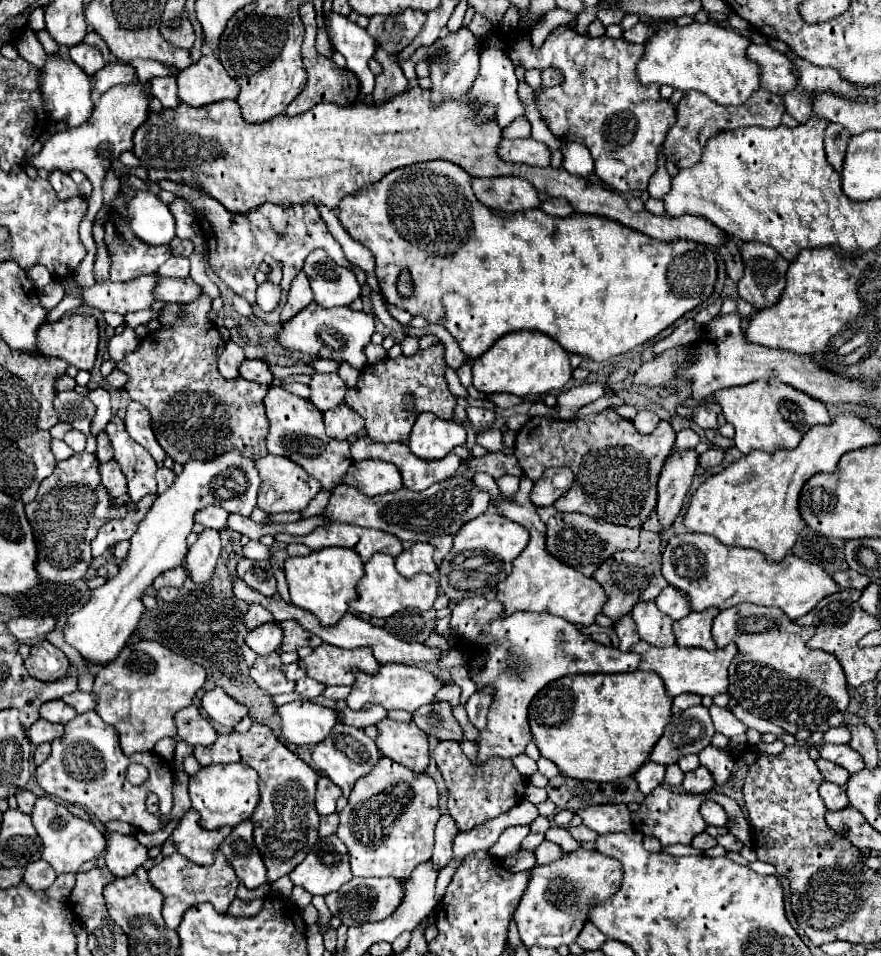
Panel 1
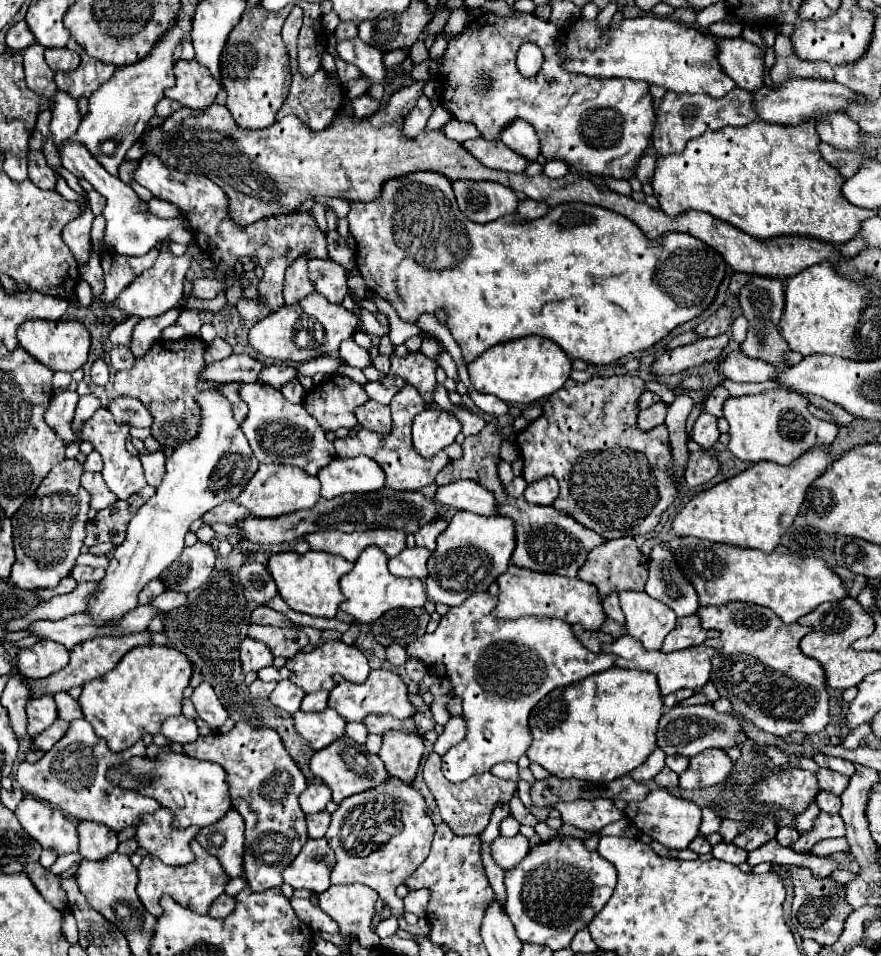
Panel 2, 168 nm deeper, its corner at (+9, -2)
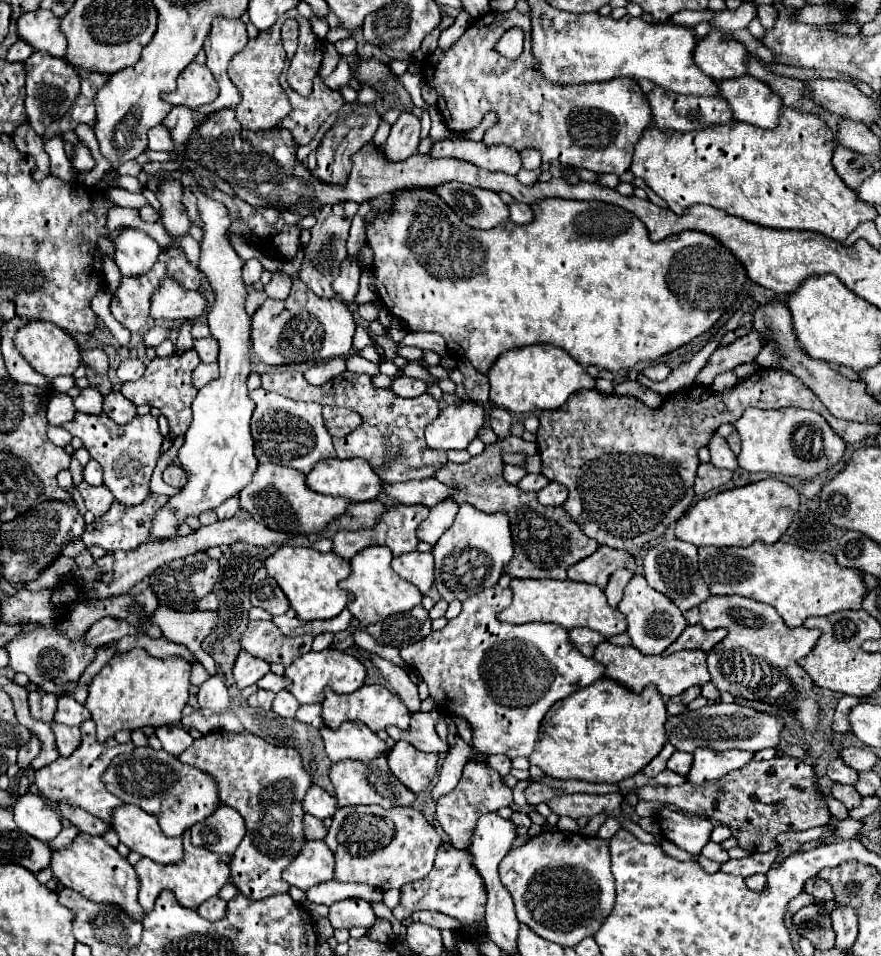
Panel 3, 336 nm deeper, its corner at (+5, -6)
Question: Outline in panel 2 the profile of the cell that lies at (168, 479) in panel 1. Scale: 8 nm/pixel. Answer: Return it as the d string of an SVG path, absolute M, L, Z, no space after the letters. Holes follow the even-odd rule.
M130 440L126 444L127 450L133 455L140 458L143 462L143 470L145 470L145 478L149 486L159 486L161 478L165 474L165 454L163 452L155 452L155 454L141 454L133 446Z

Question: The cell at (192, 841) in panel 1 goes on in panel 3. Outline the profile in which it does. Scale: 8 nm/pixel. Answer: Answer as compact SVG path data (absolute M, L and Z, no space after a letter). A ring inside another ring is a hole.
M123 804L113 810L111 828L129 850L153 862L173 864L183 858L181 838L167 838L161 834L157 820L133 804Z

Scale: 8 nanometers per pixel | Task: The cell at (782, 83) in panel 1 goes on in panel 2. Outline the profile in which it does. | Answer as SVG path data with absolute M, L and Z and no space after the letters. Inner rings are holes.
M721 38L717 58L739 88L753 92L763 86L765 52L759 46L743 38Z

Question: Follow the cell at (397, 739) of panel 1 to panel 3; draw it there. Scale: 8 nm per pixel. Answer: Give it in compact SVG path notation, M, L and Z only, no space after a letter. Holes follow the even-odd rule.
M397 742L387 754L391 772L415 794L427 790L437 774L437 754L421 754L409 742Z

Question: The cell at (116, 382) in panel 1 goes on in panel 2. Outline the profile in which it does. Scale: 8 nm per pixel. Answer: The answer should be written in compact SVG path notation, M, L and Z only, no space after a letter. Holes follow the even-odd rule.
M97 360L93 364L93 368L91 368L91 380L97 386L107 386L107 382L109 382L109 368L107 368L107 364L103 360Z

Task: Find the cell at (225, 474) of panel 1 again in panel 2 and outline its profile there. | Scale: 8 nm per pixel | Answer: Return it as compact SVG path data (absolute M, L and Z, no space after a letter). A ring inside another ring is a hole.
M213 388L201 392L197 402L201 406L197 438L175 448L171 458L167 458L167 472L157 494L135 512L127 526L125 542L115 548L103 580L97 582L97 588L89 596L85 612L93 618L95 626L119 626L125 614L139 606L137 596L145 584L159 578L159 574L181 556L183 536L189 532L193 520L201 518L225 500L237 500L259 468L259 462L253 456L241 426L235 422L225 396Z

